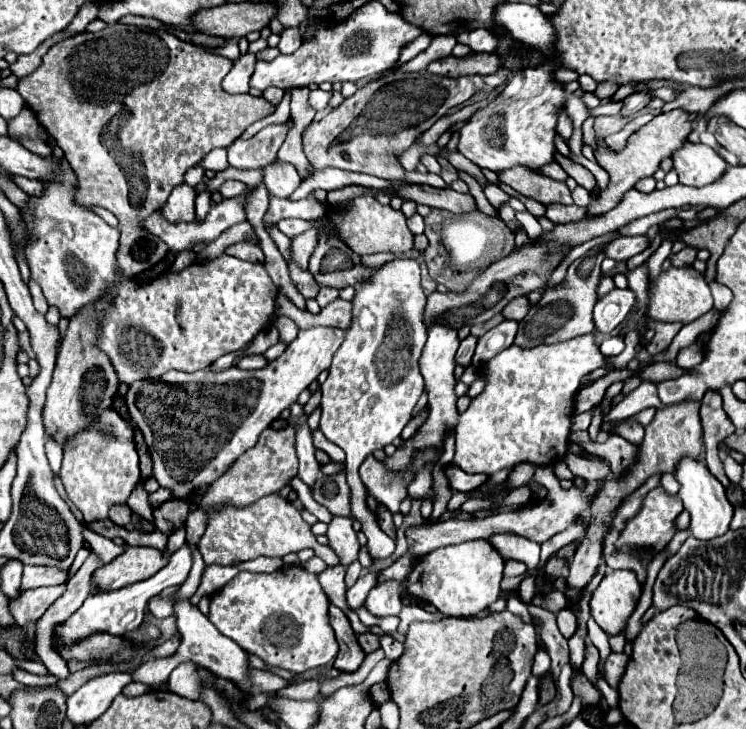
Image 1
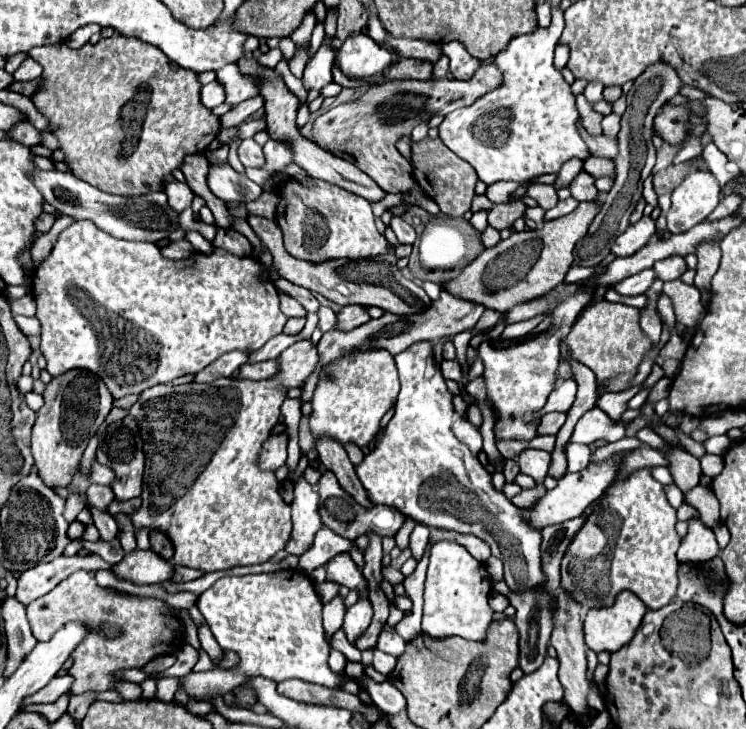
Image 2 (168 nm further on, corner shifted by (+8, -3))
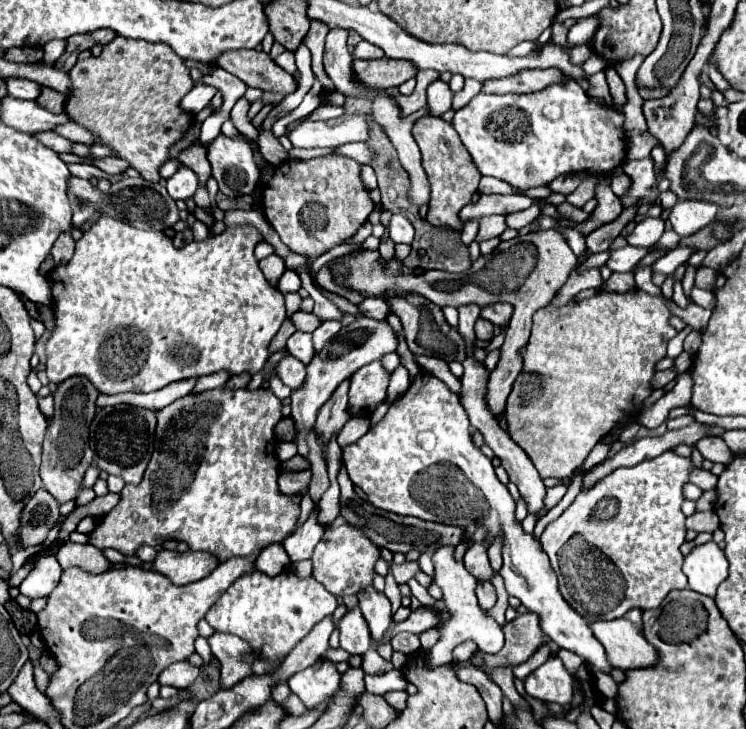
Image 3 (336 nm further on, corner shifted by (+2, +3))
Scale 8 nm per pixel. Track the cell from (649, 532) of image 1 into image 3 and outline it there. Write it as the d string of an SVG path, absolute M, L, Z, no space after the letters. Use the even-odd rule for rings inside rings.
M673 452L639 462L639 466L619 468L599 480L591 490L583 490L575 502L541 534L543 550L559 578L563 598L589 622L613 620L631 608L659 608L671 590L687 588L687 576L681 570L683 554L679 546L685 542L685 514L681 512L683 484L689 480L691 458Z

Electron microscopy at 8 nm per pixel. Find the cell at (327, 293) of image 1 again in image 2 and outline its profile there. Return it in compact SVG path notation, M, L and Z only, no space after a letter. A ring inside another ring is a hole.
M321 306L319 308L319 330L321 332L329 332L329 330L333 330L335 328L335 322L337 322L337 316L335 316L335 312L331 310L331 308L325 308L325 306Z

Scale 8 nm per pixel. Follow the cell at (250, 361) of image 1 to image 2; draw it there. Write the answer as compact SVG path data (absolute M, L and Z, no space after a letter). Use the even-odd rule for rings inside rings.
M265 360L259 364L243 364L241 370L241 378L249 378L249 380L267 380L273 378L279 372L279 360Z

